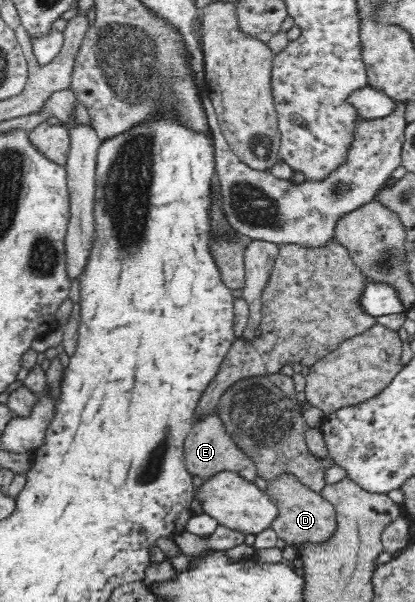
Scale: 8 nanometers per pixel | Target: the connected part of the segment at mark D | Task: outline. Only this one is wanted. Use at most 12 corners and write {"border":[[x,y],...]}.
{"border":[[288,474],[266,493],[279,509],[272,526],[289,545],[323,544],[337,511]]}

